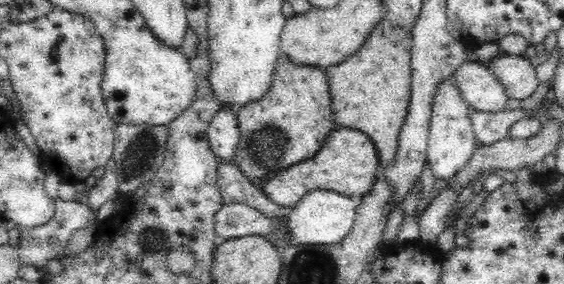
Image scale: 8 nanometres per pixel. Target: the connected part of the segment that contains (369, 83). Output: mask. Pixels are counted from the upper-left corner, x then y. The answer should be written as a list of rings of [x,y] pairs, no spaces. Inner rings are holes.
[[[388,18],[382,19],[372,31],[372,35],[368,37],[368,41],[354,55],[325,69],[328,81],[330,81],[328,87],[331,93],[331,110],[334,113],[334,121],[342,128],[355,129],[369,137],[371,143],[374,144],[380,170],[392,165],[398,157],[398,139],[400,139],[400,131],[404,127],[408,107],[410,107],[412,33],[413,30],[394,25]]]

